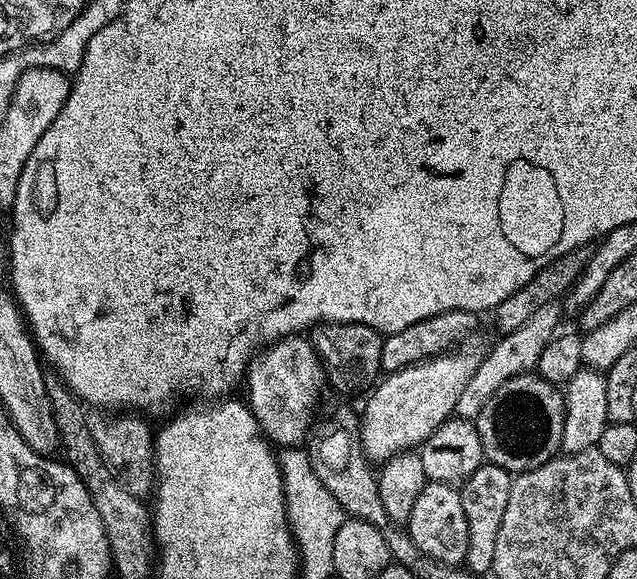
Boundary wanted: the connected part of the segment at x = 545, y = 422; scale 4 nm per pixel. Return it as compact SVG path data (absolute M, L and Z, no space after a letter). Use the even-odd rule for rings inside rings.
M524 374L509 378L485 410L473 421L479 431L486 463L496 464L505 471L518 474L528 472L560 455L561 434L565 434L564 393L538 374Z

